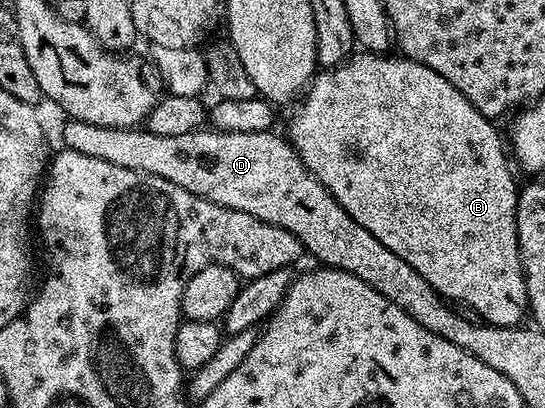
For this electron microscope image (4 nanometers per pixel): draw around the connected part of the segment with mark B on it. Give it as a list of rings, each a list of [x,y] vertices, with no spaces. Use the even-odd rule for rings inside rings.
[[[357,52],[348,60],[322,69],[309,82],[304,91],[305,99],[298,104],[297,111],[294,112],[293,119],[289,122],[287,141],[306,169],[321,182],[323,188],[327,188],[327,192],[333,194],[337,203],[358,224],[367,228],[367,232],[371,232],[371,236],[375,236],[375,240],[379,240],[384,246],[391,248],[391,252],[395,252],[395,256],[407,260],[407,264],[411,264],[411,268],[415,268],[415,272],[419,272],[419,276],[423,276],[423,280],[427,280],[427,284],[431,284],[431,288],[438,290],[442,298],[452,300],[454,303],[466,302],[474,310],[472,313],[490,326],[516,327],[522,321],[520,318],[526,317],[527,303],[525,300],[525,278],[521,275],[521,257],[517,243],[519,186],[516,186],[511,179],[505,178],[509,174],[510,159],[501,157],[507,154],[506,147],[505,150],[501,147],[501,138],[497,135],[496,128],[485,119],[488,117],[482,111],[474,108],[450,82],[443,80],[443,76],[439,76],[439,72],[404,56],[388,58],[389,56],[385,52]]]

